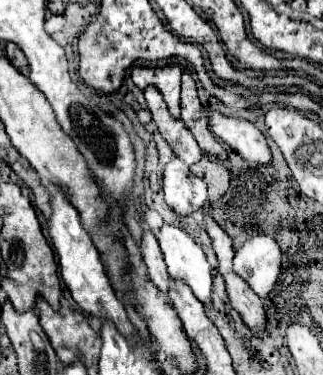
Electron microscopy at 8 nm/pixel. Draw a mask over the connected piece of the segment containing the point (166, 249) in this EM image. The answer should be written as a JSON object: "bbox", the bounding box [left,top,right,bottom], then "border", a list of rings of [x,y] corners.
{"bbox":[157,225,213,309],"border":[[[163,225],[163,229],[157,231],[157,241],[165,255],[171,279],[189,285],[195,297],[205,307],[211,309],[213,307],[211,267],[207,263],[203,247],[189,233],[171,225]]]}

